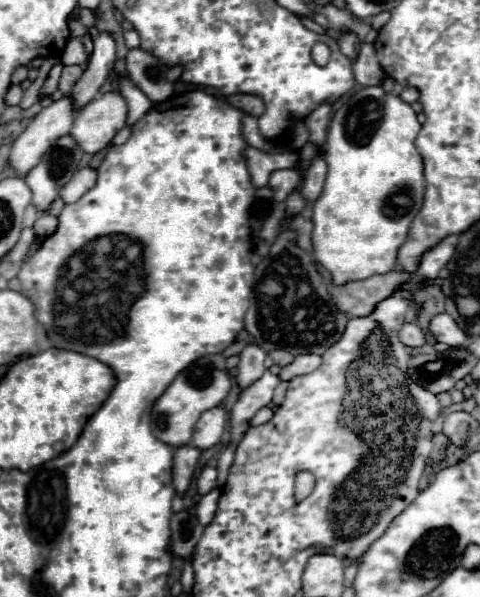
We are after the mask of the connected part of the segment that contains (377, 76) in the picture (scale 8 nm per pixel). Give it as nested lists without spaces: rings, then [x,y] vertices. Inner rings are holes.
[[[363,43],[361,57],[357,57],[357,61],[353,61],[353,75],[355,75],[355,81],[361,87],[379,85],[383,81],[383,69],[381,69],[381,65],[377,61],[373,45]]]

